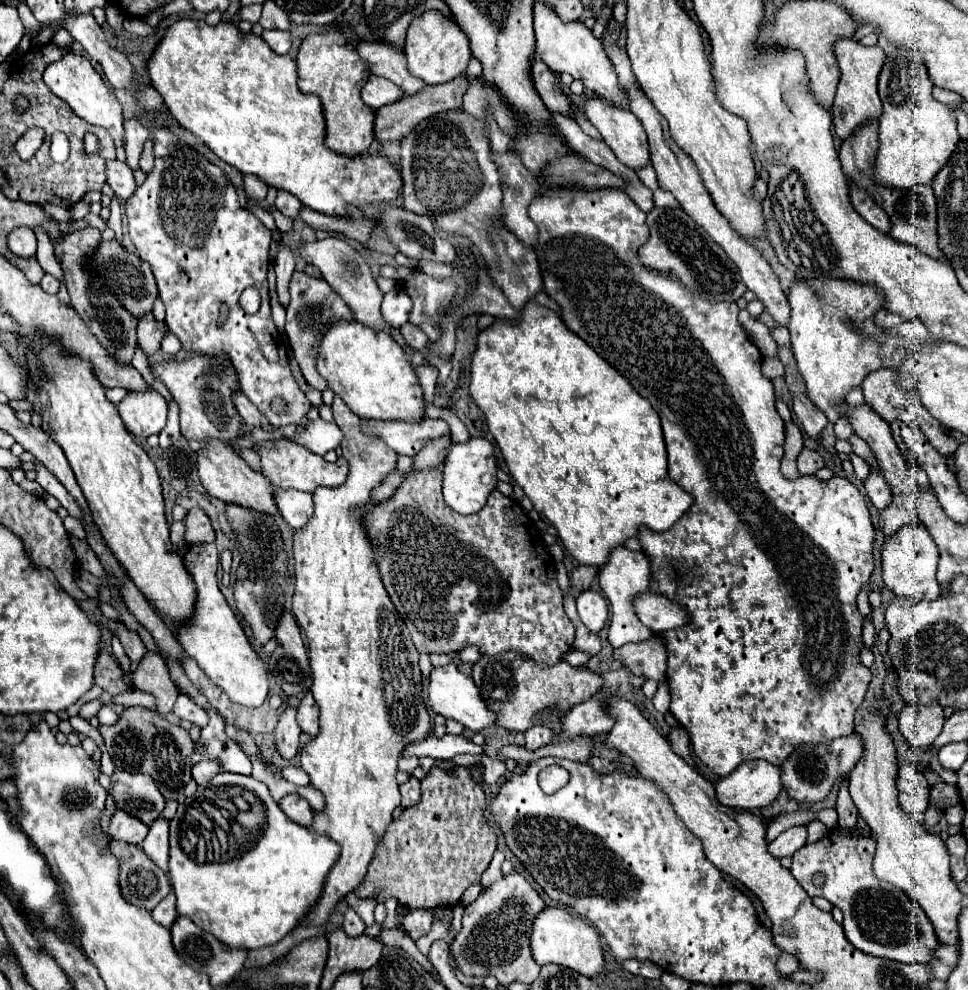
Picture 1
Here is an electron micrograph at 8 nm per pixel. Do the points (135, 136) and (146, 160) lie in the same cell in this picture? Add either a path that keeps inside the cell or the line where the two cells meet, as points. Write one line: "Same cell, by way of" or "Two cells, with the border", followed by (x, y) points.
Two cells, with the border (140, 168), (139, 158), (142, 152), (142, 145), (145, 143), (145, 140), (148, 137), (150, 137)

